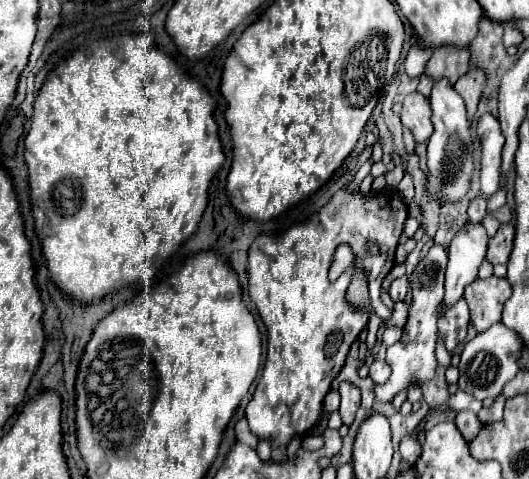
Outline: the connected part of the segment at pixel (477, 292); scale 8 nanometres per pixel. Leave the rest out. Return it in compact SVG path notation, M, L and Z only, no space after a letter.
M489 276L487 280L475 278L467 288L463 298L471 310L471 324L477 332L487 330L501 320L503 304L511 298L511 286L505 278Z

